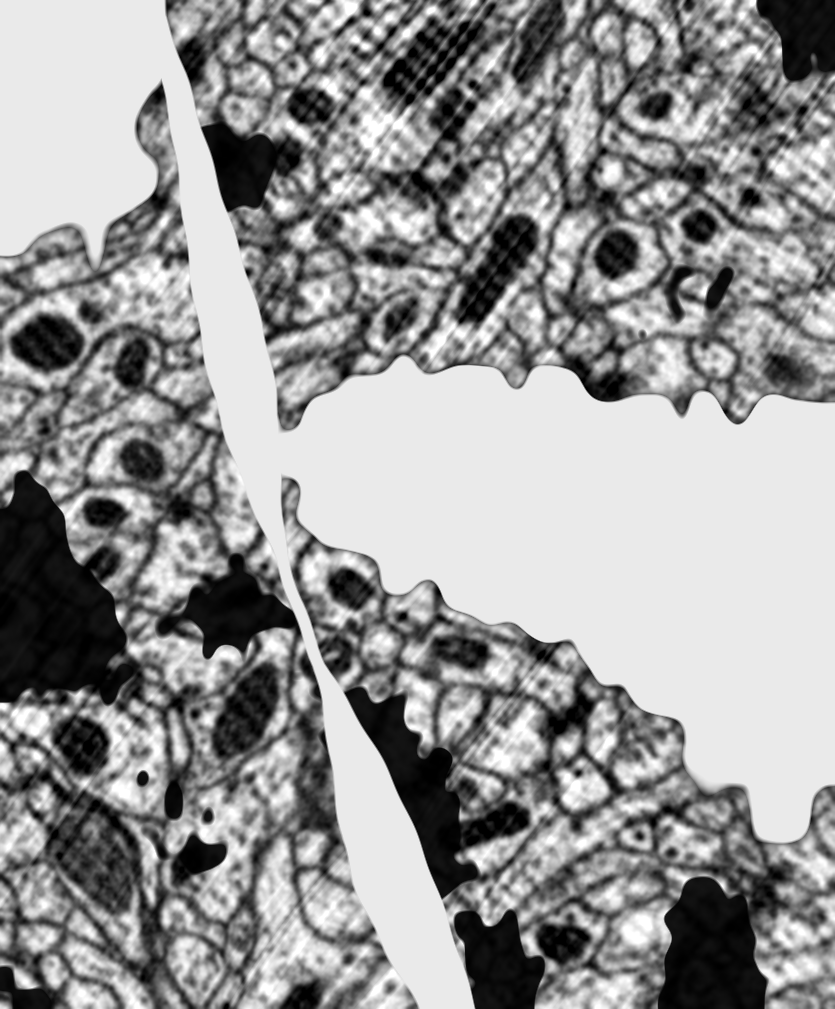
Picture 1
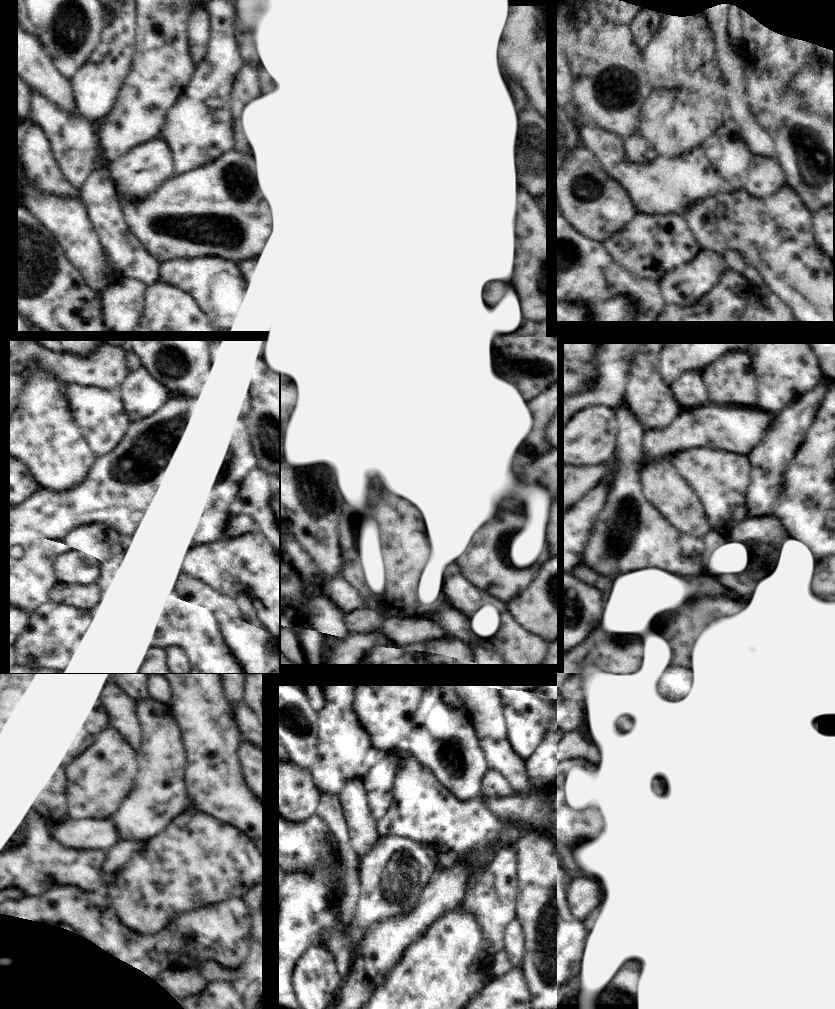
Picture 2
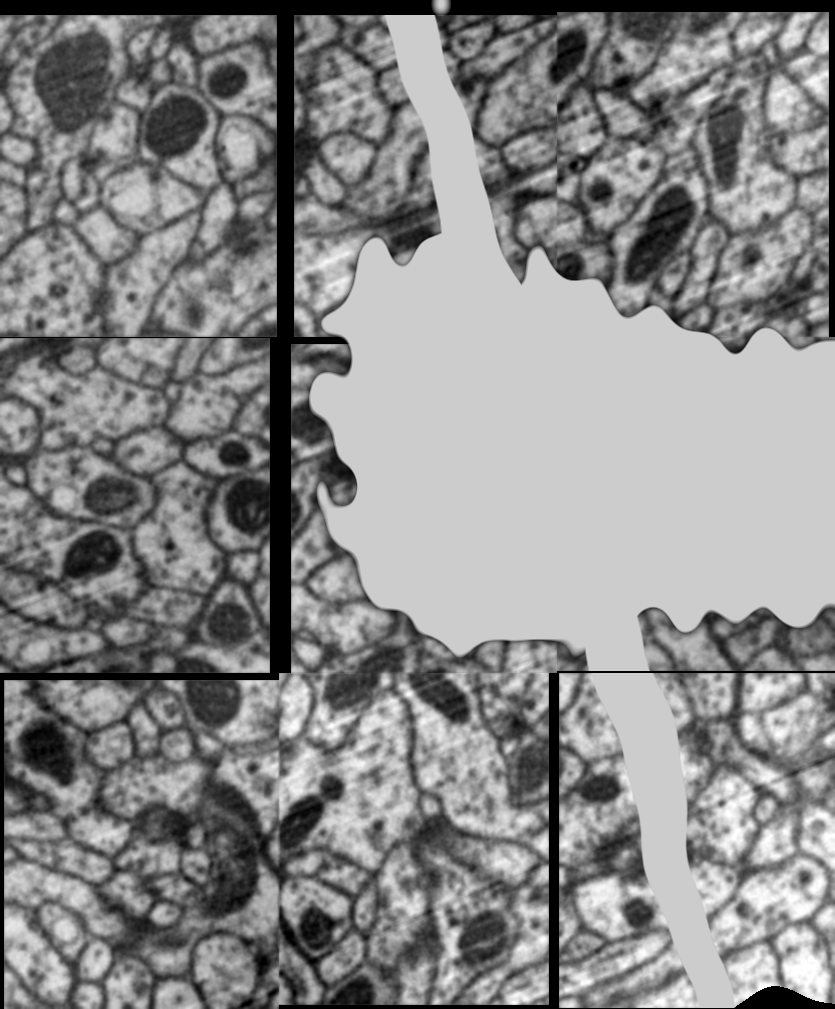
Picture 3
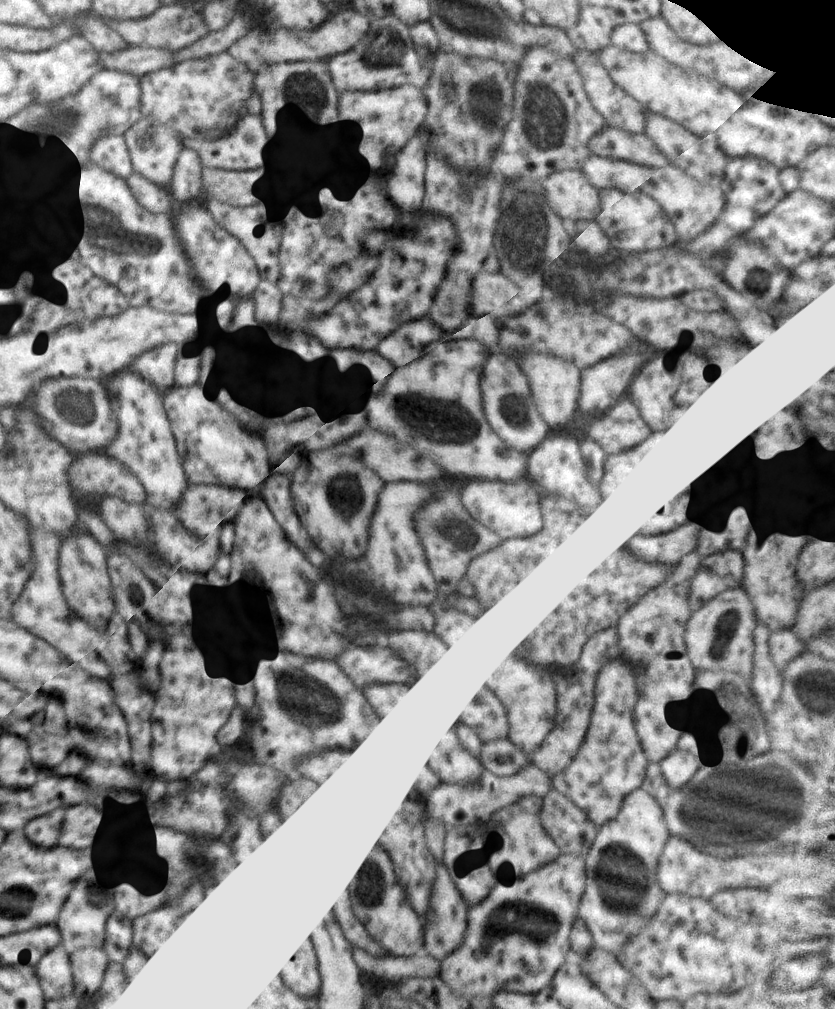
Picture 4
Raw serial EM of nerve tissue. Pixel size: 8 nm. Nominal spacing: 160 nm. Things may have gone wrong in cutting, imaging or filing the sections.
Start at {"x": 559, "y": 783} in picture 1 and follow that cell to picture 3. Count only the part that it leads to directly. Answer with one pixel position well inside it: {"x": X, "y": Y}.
{"x": 720, "y": 823}

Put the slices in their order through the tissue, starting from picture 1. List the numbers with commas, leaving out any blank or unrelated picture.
1, 3, 2, 4

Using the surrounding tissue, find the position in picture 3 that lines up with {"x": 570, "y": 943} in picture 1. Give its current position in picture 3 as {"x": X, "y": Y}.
{"x": 654, "y": 918}

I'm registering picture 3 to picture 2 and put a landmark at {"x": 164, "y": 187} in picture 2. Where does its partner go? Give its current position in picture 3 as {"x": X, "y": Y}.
{"x": 763, "y": 128}

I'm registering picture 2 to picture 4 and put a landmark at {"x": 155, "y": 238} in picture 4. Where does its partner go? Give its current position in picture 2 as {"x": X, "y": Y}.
{"x": 559, "y": 866}

